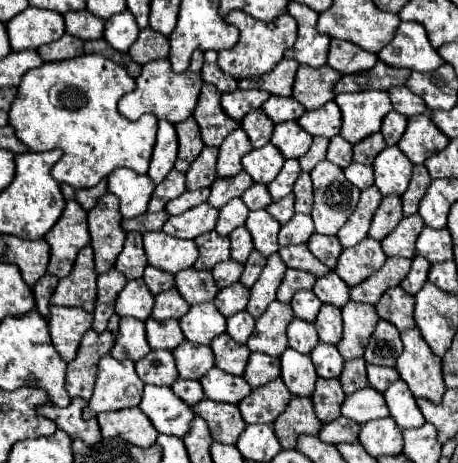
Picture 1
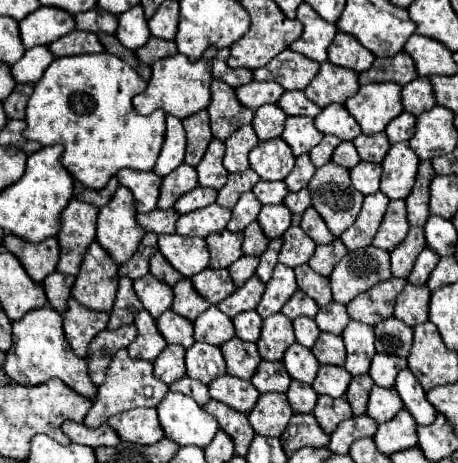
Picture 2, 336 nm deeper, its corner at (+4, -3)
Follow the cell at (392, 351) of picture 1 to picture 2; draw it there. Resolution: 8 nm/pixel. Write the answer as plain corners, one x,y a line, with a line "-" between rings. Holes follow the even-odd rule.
388,318
376,328
376,352
406,358
412,348
412,328
398,318

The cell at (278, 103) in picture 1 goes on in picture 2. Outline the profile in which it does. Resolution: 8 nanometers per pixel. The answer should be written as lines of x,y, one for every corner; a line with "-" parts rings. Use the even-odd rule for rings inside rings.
300,90
284,92
278,104
280,104
280,108
282,108
288,116
304,114
304,116
312,116
312,118
316,118
316,116
322,112
322,108
316,106
314,102
310,102
310,100
306,98
306,94
300,92

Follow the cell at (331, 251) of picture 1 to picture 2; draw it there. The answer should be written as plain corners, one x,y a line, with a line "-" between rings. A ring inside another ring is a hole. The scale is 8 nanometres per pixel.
336,238
336,242
326,244
326,246
316,246
314,256
310,258
310,268
322,276
330,276
334,266
346,256
346,246
340,242
340,238

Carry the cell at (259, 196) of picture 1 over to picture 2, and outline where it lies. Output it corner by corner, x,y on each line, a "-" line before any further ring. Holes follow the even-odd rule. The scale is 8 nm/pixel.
258,182
252,192
262,204
280,204
288,194
288,186
286,182

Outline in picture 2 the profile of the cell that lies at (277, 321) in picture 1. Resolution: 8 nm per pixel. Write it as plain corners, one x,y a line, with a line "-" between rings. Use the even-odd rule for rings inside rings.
272,314
268,320
264,320
262,334
258,338
258,350
264,360
280,362
286,348
294,342
294,330
292,322
284,314

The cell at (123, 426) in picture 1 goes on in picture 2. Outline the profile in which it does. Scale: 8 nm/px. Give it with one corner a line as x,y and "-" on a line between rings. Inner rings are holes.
134,408
122,414
116,414
108,420
108,424
120,434
126,442
136,444
156,444
164,438
164,430
158,422
156,408

